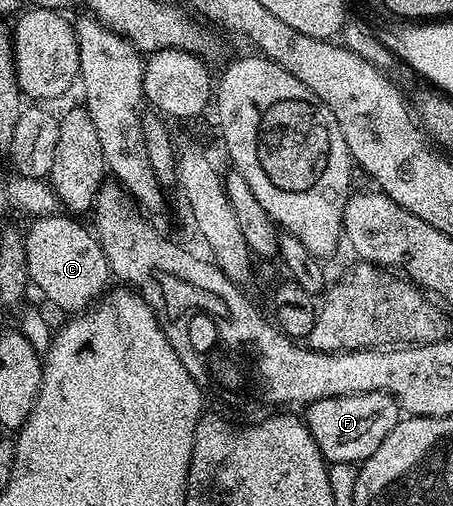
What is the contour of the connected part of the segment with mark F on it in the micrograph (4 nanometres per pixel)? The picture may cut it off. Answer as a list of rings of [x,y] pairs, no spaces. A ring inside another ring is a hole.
[[[367,391],[361,395],[339,395],[314,401],[303,408],[302,418],[328,463],[355,463],[359,465],[370,458],[374,449],[378,449],[378,445],[382,445],[382,441],[386,441],[386,437],[400,422],[402,412],[399,403],[392,395],[387,395],[385,391]]]

